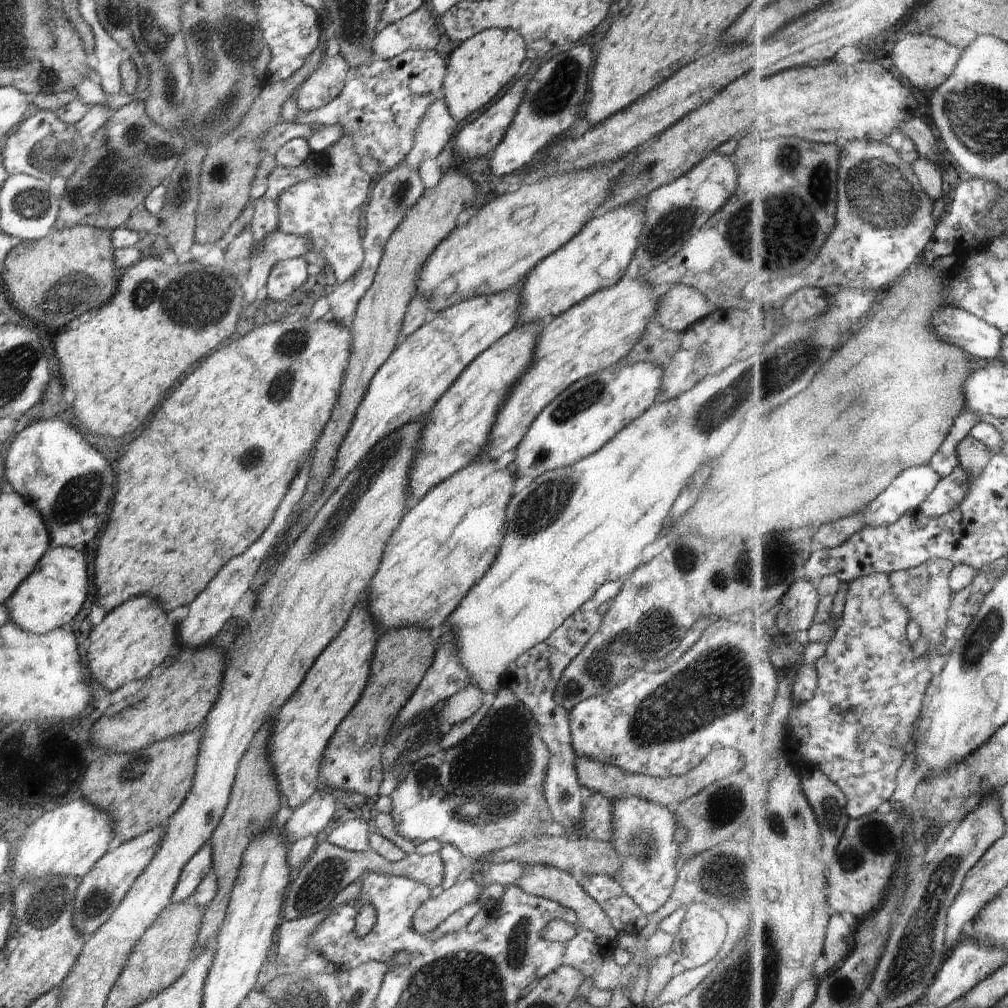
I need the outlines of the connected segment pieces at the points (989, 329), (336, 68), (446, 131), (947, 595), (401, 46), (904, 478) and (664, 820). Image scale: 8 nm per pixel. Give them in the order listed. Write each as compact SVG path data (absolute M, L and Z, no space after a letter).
M946 305L934 312L932 324L942 340L980 358L1000 359L1005 334L1000 328L966 309Z
M342 55L324 59L299 86L296 94L297 107L307 113L326 106L342 92L350 76L349 64Z
M442 97L428 107L423 120L417 128L413 149L404 160L411 169L418 169L428 158L434 160L454 138L458 128L458 122L452 118Z
M932 559L920 567L896 571L890 575L895 586L895 591L907 604L923 630L923 636L931 640L930 656L940 655L940 647L945 639L945 630L949 623L950 605L953 603L954 592L951 587L950 577L955 567L955 562L950 559Z
M420 7L378 31L372 40L372 53L385 61L404 51L434 51L440 42L441 33L437 18L428 9Z
M931 464L910 467L878 500L869 504L865 512L867 524L883 527L900 522L910 511L922 508L942 479Z
M626 796L611 803L612 836L610 851L622 860L619 870L611 874L624 892L647 914L653 915L670 898L676 880L678 842L674 840L676 818L664 806L646 802L638 796Z

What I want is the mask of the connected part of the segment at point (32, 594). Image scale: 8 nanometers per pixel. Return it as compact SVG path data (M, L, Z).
M56 547L48 549L38 561L37 567L22 581L16 592L3 604L9 612L9 620L23 631L45 635L54 629L68 627L68 622L82 610L82 604L88 596L88 566L84 550L80 547Z

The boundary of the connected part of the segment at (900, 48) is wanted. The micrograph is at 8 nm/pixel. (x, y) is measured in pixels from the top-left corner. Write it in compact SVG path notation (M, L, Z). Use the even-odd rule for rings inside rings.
M908 36L900 40L894 52L896 68L912 80L920 90L938 90L956 72L956 66L962 58L962 50L950 44L948 40L936 38L936 36Z

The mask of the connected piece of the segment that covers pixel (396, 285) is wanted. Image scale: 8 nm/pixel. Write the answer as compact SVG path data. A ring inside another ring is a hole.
M449 168L440 182L430 190L425 190L412 208L408 209L402 222L390 235L373 278L372 286L358 303L351 326L351 349L337 403L332 409L330 420L325 424L314 448L311 477L306 494L300 502L300 515L321 491L325 476L330 473L331 464L338 452L342 439L348 432L356 409L366 394L369 382L378 369L388 360L397 347L397 336L402 328L409 302L416 294L415 282L418 273L430 253L439 246L457 226L458 214L476 196L476 186L466 174L456 168Z

